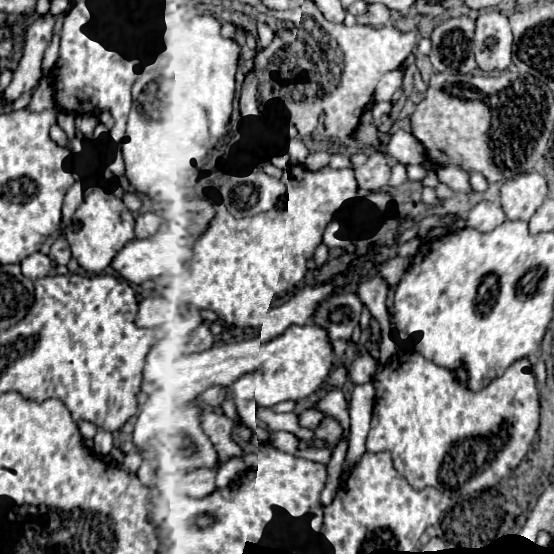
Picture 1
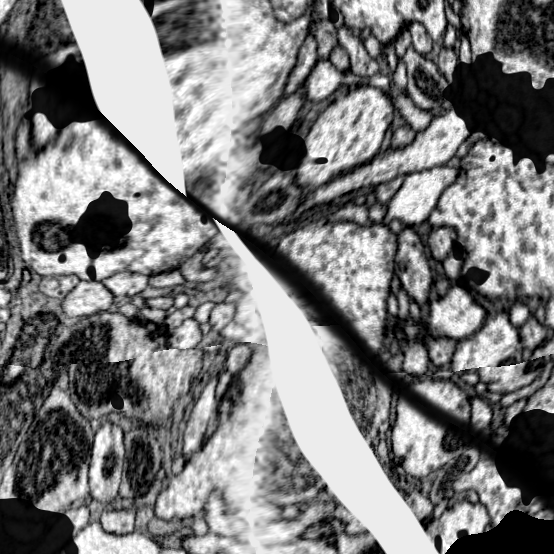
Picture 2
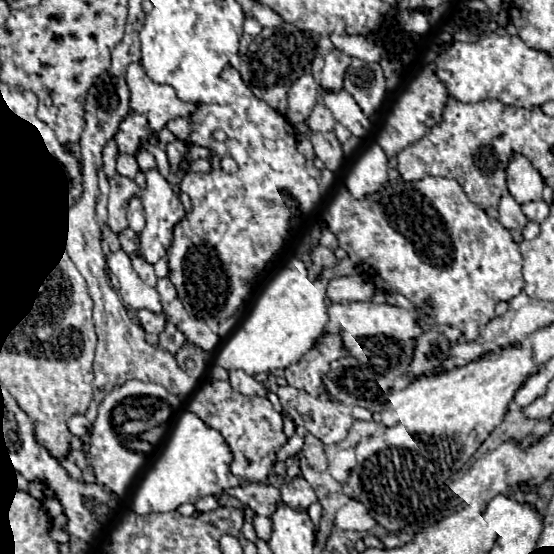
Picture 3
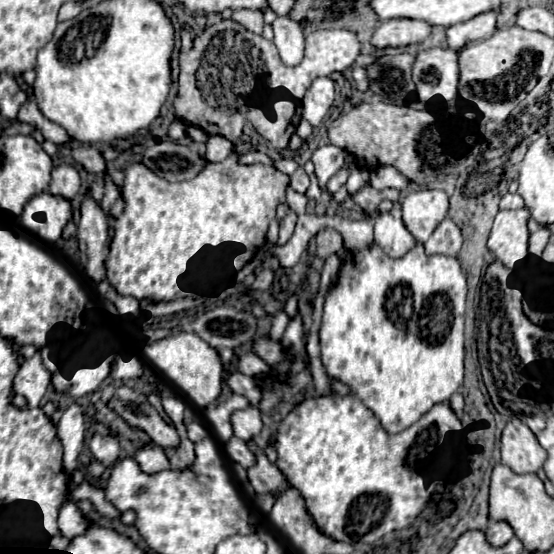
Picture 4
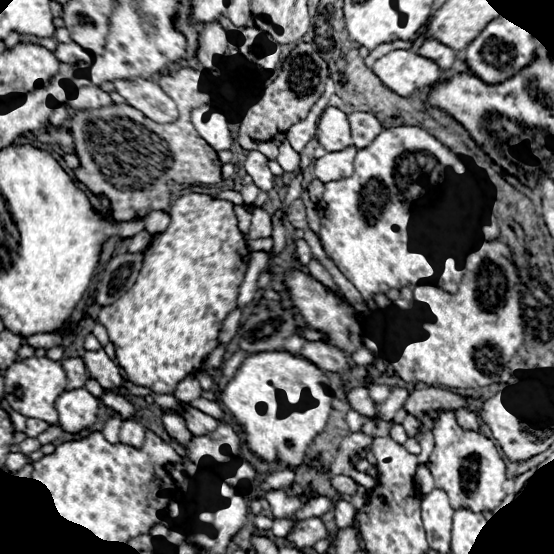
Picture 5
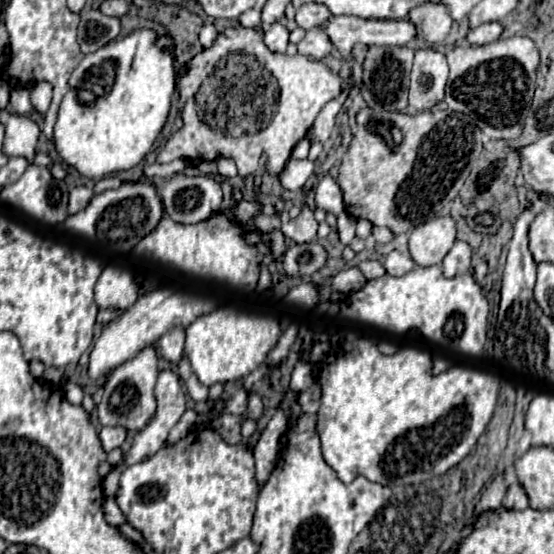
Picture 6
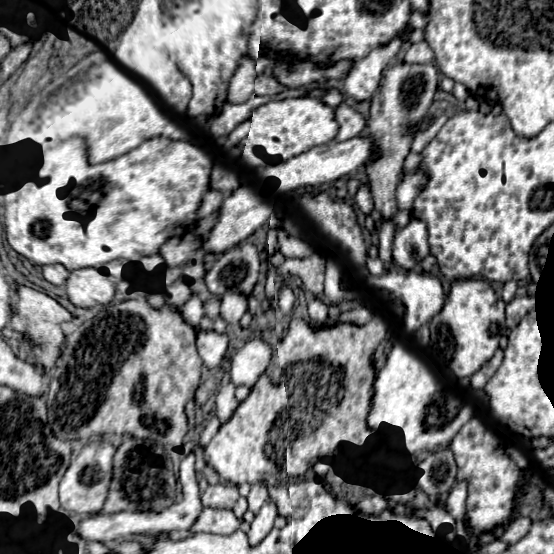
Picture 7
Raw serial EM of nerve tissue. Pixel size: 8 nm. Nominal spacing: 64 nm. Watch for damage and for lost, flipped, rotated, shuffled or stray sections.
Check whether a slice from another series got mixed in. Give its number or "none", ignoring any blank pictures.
3

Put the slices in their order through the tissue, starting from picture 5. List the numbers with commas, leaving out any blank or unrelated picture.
5, 4, 2, 1, 6, 7

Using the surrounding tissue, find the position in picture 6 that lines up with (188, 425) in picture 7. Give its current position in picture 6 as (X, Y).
(348, 117)

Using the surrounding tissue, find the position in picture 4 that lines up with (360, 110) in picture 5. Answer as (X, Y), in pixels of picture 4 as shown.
(456, 223)

